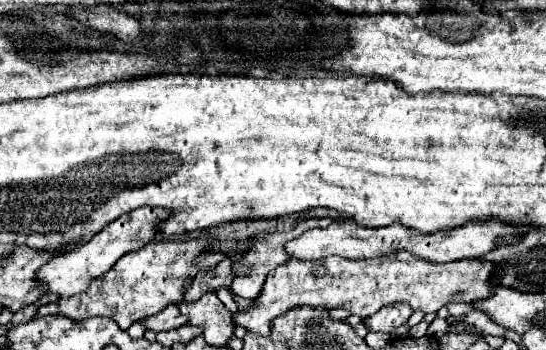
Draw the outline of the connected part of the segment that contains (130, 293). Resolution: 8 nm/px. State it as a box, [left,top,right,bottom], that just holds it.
[37,237,225,329]

